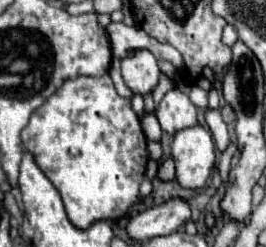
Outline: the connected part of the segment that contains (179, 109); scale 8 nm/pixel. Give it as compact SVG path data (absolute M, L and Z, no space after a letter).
M172 89L164 95L164 99L158 105L156 117L160 121L162 131L168 135L174 135L186 127L194 127L196 121L196 105L188 99L186 93L180 89Z

